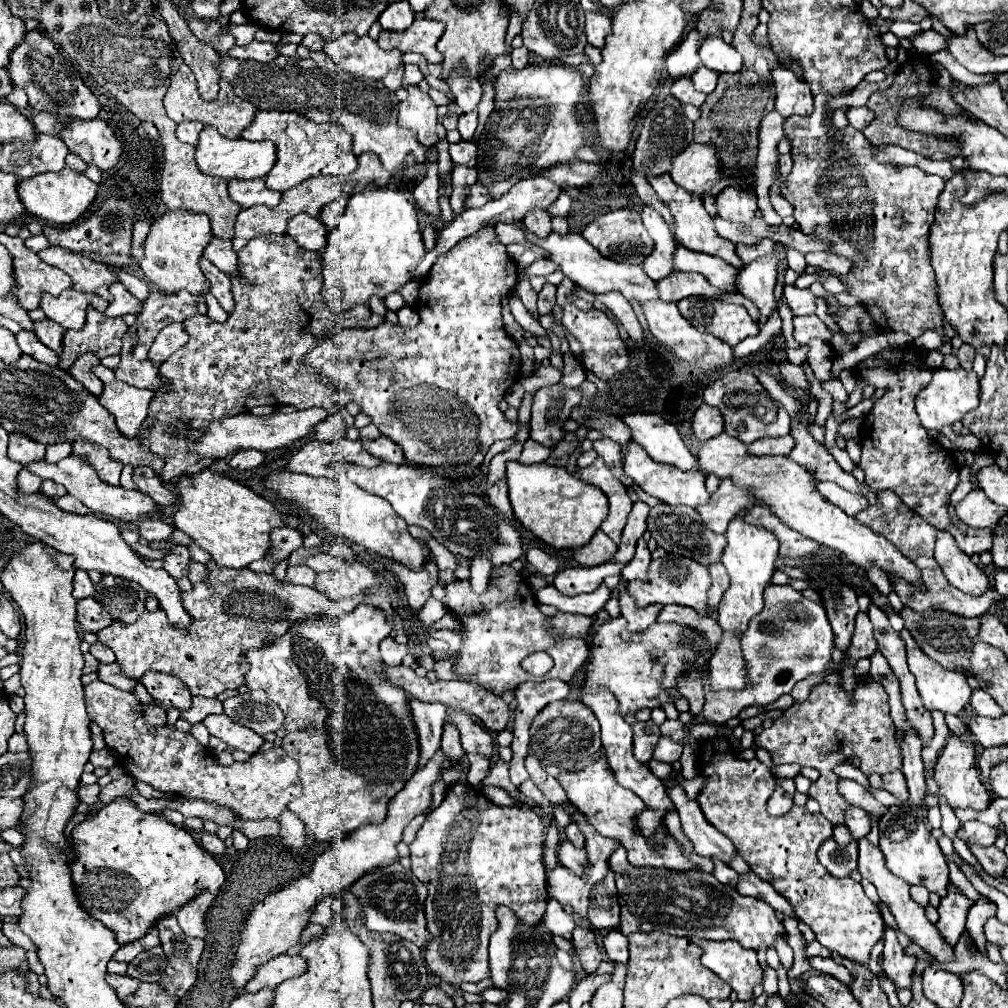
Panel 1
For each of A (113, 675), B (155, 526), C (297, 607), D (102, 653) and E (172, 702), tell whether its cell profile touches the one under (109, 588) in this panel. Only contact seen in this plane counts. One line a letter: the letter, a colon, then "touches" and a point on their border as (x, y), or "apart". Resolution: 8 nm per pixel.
A: apart
B: apart
C: touches (129, 622)
D: apart
E: apart

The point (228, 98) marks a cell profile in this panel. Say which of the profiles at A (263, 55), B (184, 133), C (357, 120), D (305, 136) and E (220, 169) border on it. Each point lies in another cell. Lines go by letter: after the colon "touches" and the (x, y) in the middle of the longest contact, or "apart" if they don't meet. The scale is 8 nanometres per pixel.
A: apart
B: touches (192, 120)
C: touches (237, 95)
D: touches (249, 123)
E: touches (221, 133)

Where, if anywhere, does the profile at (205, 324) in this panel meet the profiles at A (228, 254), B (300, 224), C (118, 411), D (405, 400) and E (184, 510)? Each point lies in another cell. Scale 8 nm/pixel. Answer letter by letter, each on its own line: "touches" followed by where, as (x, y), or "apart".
A: touches (237, 266)
B: touches (299, 244)
C: touches (150, 402)
D: touches (317, 374)
E: touches (193, 474)

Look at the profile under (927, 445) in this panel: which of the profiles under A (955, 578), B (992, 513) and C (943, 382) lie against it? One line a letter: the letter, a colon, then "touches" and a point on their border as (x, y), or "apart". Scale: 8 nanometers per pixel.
A: touches (955, 541)
B: touches (971, 526)
C: touches (916, 398)

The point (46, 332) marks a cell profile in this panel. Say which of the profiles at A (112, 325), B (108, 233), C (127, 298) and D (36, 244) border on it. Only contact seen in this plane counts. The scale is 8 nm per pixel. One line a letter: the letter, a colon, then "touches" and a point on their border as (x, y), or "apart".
A: touches (62, 342)
B: apart
C: apart
D: apart

